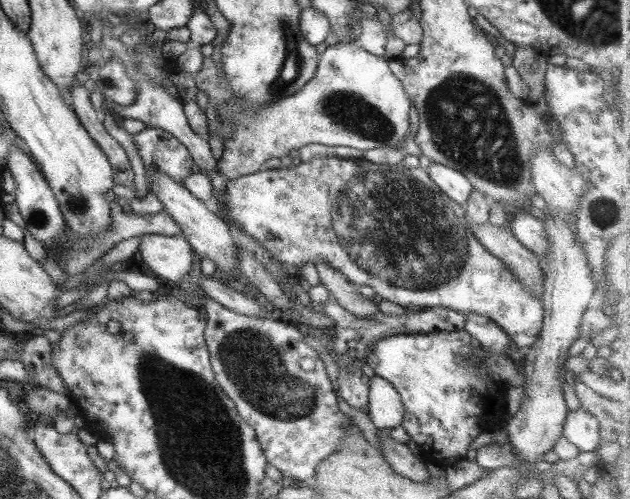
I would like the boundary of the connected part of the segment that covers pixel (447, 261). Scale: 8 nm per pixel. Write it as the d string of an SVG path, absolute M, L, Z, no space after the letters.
M313 157L305 163L291 165L289 167L278 169L263 168L253 174L242 176L240 179L224 181L225 204L219 214L223 214L222 220L226 224L235 224L242 231L250 236L255 242L258 242L271 258L287 266L290 270L299 269L301 265L313 263L318 260L328 264L330 268L342 272L344 278L352 285L370 286L375 291L377 300L389 300L403 307L407 311L416 311L419 309L430 309L433 307L448 308L460 315L476 313L492 320L506 335L511 342L514 342L518 348L529 347L536 340L541 330L543 322L543 306L541 298L534 298L526 292L524 284L513 276L498 258L491 256L472 235L468 229L468 222L463 206L455 204L442 193L432 180L426 175L424 169L411 170L404 168L401 163L398 164L372 164L363 158L340 159L336 157Z

